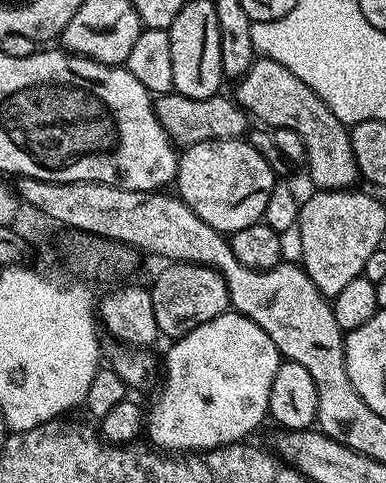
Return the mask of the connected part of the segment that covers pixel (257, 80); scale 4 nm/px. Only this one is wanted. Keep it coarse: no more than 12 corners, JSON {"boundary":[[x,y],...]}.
{"boundary":[[261,56],[236,101],[293,130],[317,190],[358,185],[349,130],[283,64]]}

